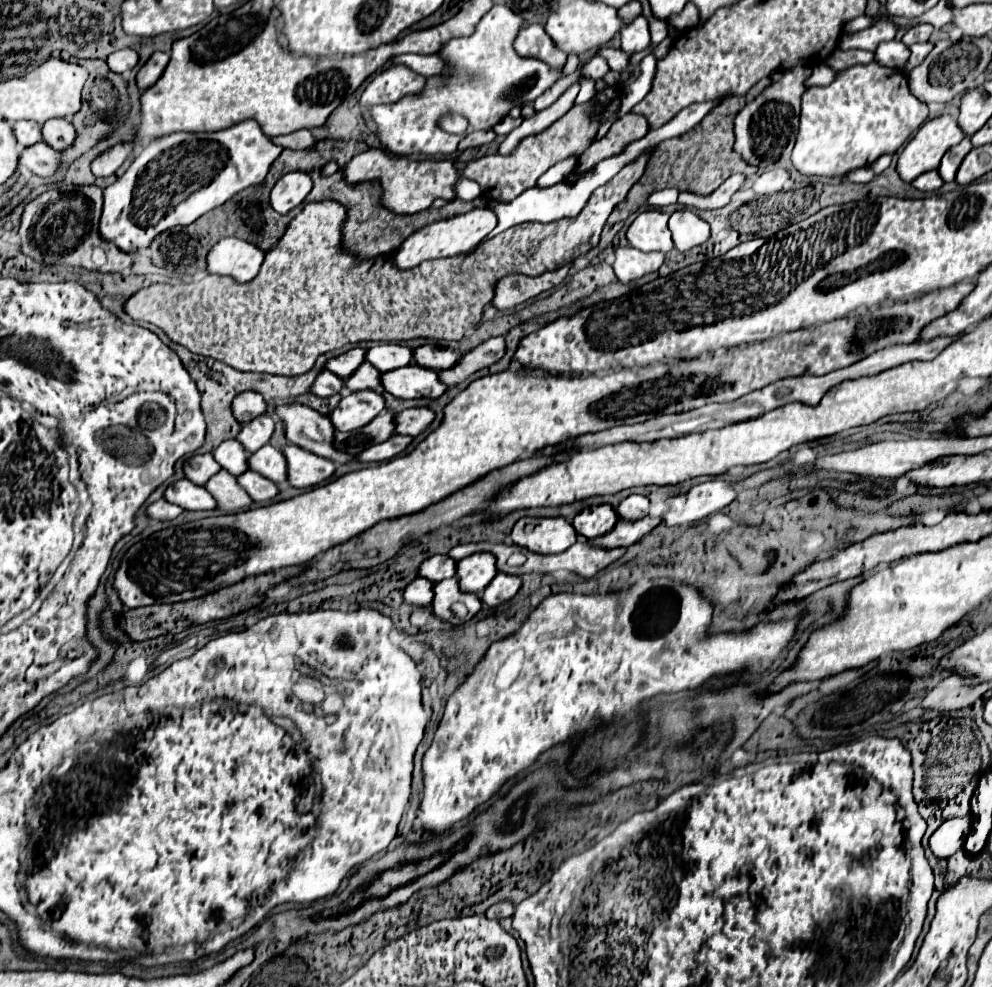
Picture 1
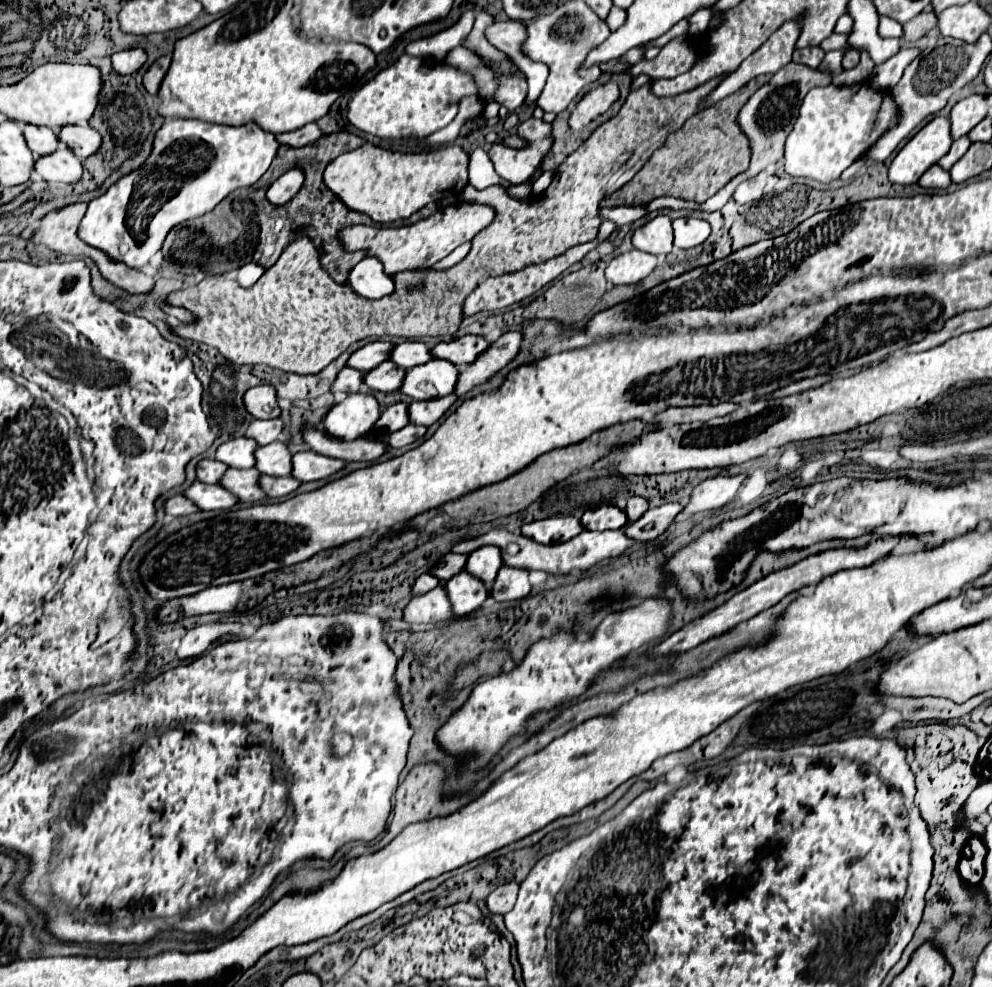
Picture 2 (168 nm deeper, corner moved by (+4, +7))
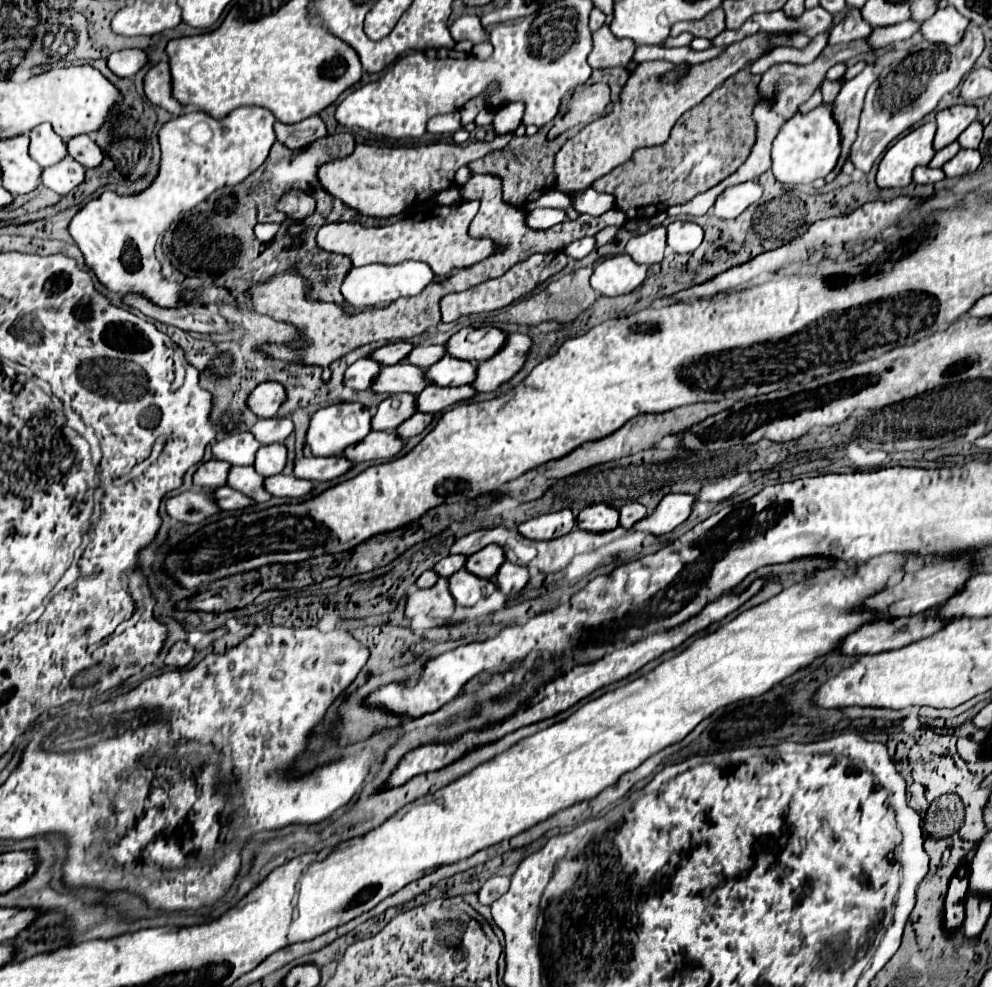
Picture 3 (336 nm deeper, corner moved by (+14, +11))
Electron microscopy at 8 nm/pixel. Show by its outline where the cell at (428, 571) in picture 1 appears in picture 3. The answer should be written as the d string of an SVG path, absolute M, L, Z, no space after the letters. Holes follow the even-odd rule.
M448 555L448 557L444 557L442 561L438 561L438 563L434 565L434 571L436 571L440 577L446 577L446 579L448 579L452 573L456 573L458 569L462 569L464 563L466 563L466 557L464 557L464 555Z

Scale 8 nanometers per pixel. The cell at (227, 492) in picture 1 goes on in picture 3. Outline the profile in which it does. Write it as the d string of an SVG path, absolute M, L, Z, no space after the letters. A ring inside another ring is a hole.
M230 467L226 485L248 495L256 503L262 503L262 501L268 501L272 497L270 493L266 493L262 481L264 481L264 477L258 475L254 471L254 467Z

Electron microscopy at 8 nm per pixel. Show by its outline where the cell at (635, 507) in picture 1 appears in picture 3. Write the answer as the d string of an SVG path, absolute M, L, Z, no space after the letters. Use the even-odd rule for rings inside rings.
M626 503L620 509L620 525L624 529L630 529L638 519L642 519L646 515L646 507L640 503Z

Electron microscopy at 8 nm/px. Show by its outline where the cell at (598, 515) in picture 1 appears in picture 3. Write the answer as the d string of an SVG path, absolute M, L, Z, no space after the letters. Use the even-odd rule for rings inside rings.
M606 503L590 505L578 513L576 523L584 531L612 531L618 527L618 511Z

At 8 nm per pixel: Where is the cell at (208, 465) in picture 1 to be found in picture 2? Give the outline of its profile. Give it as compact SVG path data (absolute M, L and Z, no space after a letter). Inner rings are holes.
M202 459L202 461L198 463L198 469L196 469L198 481L216 485L216 483L220 483L222 475L226 473L226 469L228 469L228 465L220 463L220 461L216 461L216 459Z

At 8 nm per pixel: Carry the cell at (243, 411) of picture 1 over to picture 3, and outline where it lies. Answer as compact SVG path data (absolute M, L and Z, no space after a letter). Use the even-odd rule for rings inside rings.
M264 381L248 395L246 403L256 417L274 417L282 399L284 387L276 381Z

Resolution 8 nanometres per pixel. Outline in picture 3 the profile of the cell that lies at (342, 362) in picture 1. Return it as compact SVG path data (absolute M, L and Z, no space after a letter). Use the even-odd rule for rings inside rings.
M396 341L396 343L386 343L378 349L374 349L368 357L380 365L388 365L388 363L398 363L398 361L404 361L406 355L412 351L412 343L406 343L406 341Z

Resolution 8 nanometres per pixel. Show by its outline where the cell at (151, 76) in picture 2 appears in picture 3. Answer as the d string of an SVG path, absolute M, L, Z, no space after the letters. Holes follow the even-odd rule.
M166 61L156 63L144 77L144 93L150 99L150 103L170 111L172 115L178 115L182 111L182 105L172 99L172 89L170 89L170 69Z

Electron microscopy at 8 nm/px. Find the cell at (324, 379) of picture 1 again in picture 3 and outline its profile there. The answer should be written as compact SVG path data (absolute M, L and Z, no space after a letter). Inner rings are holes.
M358 359L356 363L352 363L346 373L344 373L344 385L354 389L354 391L362 391L368 389L376 371L380 369L380 365L372 359Z

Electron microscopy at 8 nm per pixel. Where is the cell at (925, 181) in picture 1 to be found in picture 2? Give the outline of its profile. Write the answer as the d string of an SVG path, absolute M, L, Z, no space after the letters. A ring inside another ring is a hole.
M932 165L918 181L920 187L948 187L950 183L950 173L938 165Z

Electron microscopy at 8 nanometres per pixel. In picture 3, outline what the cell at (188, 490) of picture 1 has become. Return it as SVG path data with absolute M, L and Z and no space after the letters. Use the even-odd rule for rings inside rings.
M228 485L216 487L216 489L212 491L212 495L214 495L214 501L218 503L218 507L224 509L224 511L238 511L238 509L244 509L244 507L254 505L254 501L252 501L250 497L246 497L246 495L238 493L238 491L234 491L234 489L228 487Z

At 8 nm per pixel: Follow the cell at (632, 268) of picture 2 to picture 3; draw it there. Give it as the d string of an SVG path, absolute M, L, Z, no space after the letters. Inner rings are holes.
M614 255L606 257L600 265L596 265L592 273L592 287L600 295L616 297L634 291L646 277L646 265L636 263L630 255Z

